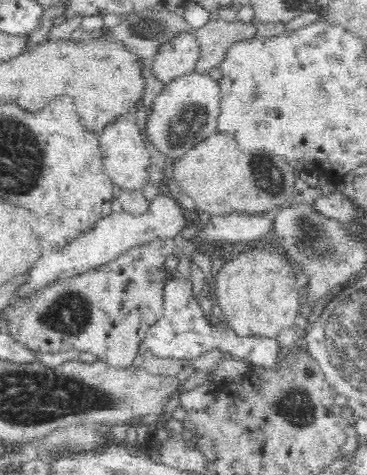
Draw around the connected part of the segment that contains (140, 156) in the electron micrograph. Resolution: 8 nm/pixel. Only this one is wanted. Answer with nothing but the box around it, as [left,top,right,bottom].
[99,116,150,190]

